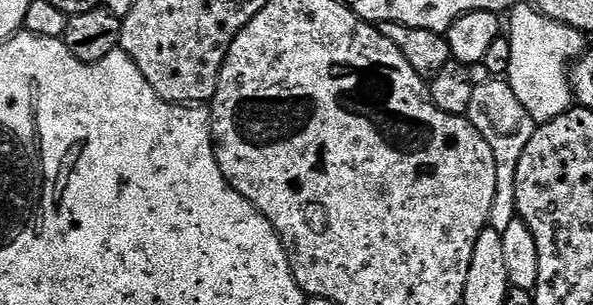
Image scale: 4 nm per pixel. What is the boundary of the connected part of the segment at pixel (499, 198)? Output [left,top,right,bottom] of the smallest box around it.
[465,80,536,234]

